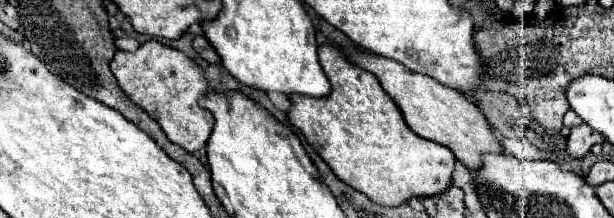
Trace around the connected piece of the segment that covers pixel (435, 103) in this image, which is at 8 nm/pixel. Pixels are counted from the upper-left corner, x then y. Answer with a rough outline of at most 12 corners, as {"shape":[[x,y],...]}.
{"shape":[[346,51],[374,73],[408,127],[470,171],[504,153],[464,93],[386,57]]}

